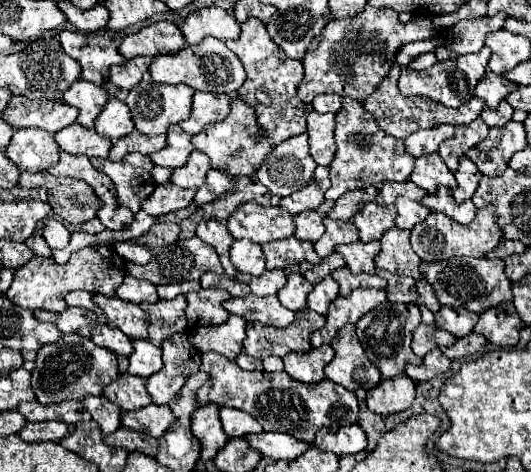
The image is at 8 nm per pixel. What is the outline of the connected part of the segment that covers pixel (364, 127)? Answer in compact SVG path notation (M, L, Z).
M350 97L342 99L342 109L336 113L336 153L330 163L330 189L326 199L336 201L344 191L374 185L382 181L406 181L414 169L414 157L406 153L402 139L384 133L370 113Z

